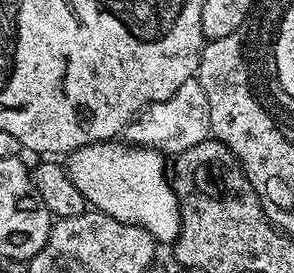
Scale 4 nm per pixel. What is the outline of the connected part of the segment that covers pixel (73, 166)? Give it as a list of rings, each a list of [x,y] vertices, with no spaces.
[[[118,139],[81,146],[66,157],[65,167],[73,186],[81,190],[96,212],[117,218],[117,222],[139,224],[160,245],[174,245],[179,237],[179,203],[169,179],[164,153],[154,148],[134,147]]]

